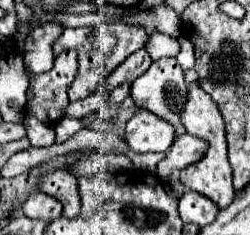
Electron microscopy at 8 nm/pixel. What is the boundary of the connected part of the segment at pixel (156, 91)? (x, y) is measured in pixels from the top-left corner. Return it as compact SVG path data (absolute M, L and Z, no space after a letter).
M160 58L156 62L152 62L150 68L140 78L136 78L130 86L130 96L132 96L134 104L168 120L176 128L178 136L182 136L186 132L180 122L180 110L186 102L186 94L188 94L188 88L184 82L184 72L182 72L180 64L176 62L176 58Z

